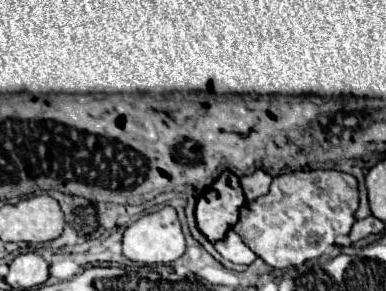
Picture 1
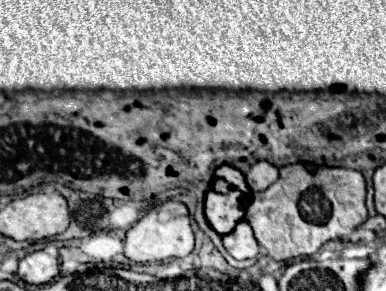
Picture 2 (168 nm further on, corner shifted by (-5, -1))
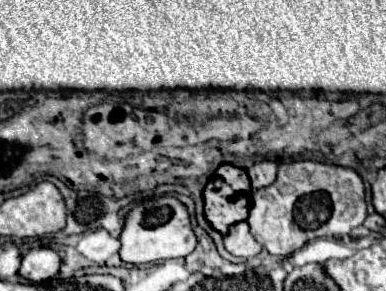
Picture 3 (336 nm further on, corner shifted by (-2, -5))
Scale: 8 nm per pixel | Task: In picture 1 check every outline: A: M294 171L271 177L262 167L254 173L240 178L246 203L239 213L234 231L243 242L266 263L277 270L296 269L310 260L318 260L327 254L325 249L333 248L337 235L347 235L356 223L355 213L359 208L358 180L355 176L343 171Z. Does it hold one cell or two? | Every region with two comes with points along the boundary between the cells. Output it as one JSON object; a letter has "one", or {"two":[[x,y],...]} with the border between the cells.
{"A":{"two":[[274,177],[265,194],[246,202]]}}

